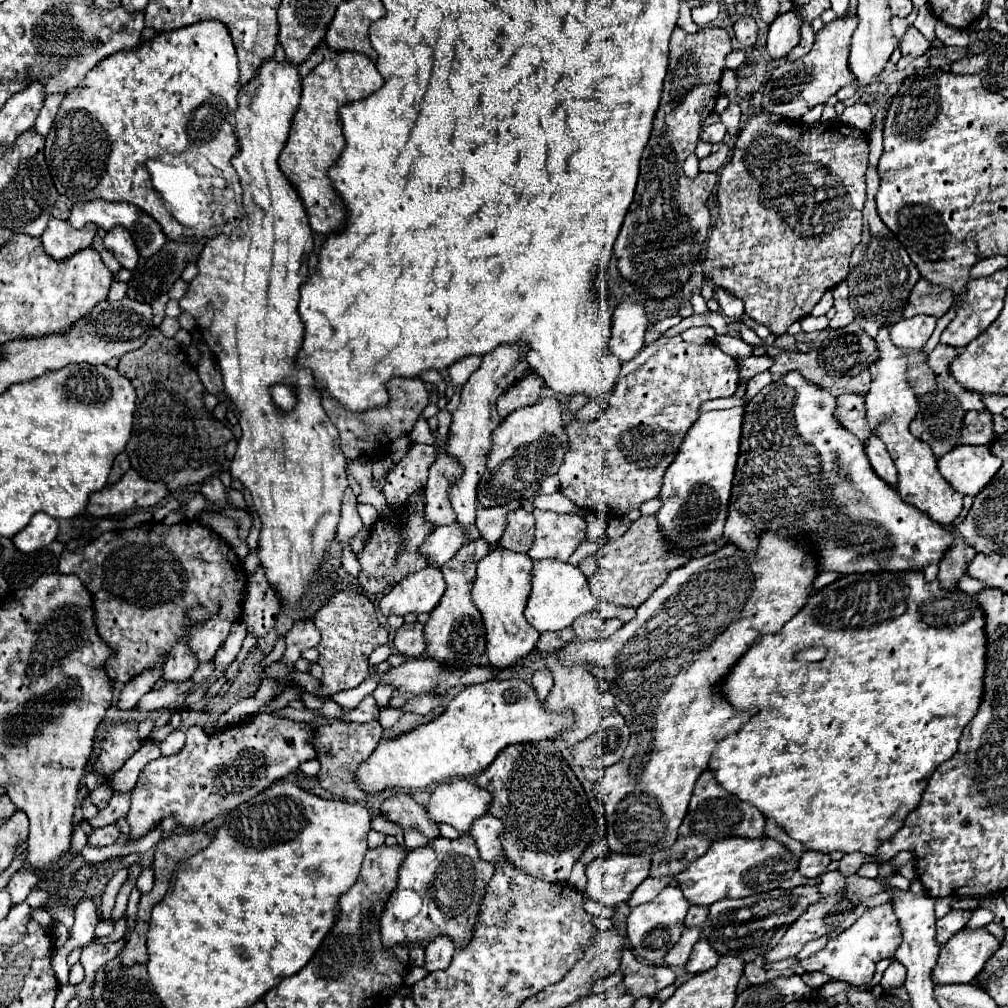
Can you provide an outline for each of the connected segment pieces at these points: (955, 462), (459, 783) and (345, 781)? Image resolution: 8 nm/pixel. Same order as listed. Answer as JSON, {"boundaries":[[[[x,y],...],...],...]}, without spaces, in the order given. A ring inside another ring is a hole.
{"boundaries":[[[[956,446],[938,460],[940,474],[954,490],[966,496],[976,496],[1000,470],[1002,462],[988,446]]],[[[448,780],[436,786],[428,802],[428,814],[434,822],[446,822],[460,834],[472,830],[472,822],[490,810],[492,794],[468,780]]],[[[378,720],[366,722],[366,724],[330,722],[330,724],[318,726],[314,730],[312,744],[316,744],[316,754],[320,760],[320,772],[316,776],[320,786],[338,798],[344,798],[344,800],[354,800],[354,802],[364,800],[366,794],[354,782],[354,770],[374,752],[380,738],[382,738],[382,726],[378,724]]]]}

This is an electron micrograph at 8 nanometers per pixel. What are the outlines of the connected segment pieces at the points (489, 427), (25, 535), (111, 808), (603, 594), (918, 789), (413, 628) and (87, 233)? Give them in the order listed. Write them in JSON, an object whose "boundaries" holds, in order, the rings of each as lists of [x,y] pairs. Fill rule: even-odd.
{"boundaries":[[[[522,342],[500,344],[498,348],[482,356],[480,368],[468,378],[468,382],[462,388],[462,400],[450,424],[450,438],[446,442],[446,450],[464,466],[464,474],[458,480],[454,480],[448,494],[450,504],[458,514],[458,524],[462,524],[464,528],[476,520],[476,504],[478,504],[476,486],[484,472],[486,454],[490,452],[490,446],[492,446],[492,432],[500,424],[500,416],[496,412],[496,398],[500,398],[504,390],[520,382],[520,378],[524,378],[530,372],[530,364],[526,362],[526,350],[528,346]]],[[[36,514],[30,520],[30,524],[12,538],[12,542],[22,552],[34,552],[34,550],[50,544],[56,538],[58,532],[58,520],[50,518],[48,514]]],[[[116,792],[110,802],[108,802],[108,808],[104,808],[102,812],[98,812],[98,816],[90,818],[88,824],[92,828],[102,828],[102,826],[108,826],[112,822],[116,822],[118,818],[126,816],[128,814],[128,806],[130,806],[130,794],[122,794],[122,792]]],[[[640,516],[628,532],[612,542],[606,542],[600,546],[596,558],[598,558],[598,570],[590,578],[594,594],[610,604],[616,606],[628,606],[628,608],[638,608],[664,580],[666,576],[678,568],[684,566],[692,556],[706,556],[716,552],[720,546],[728,544],[728,538],[718,538],[716,542],[698,546],[696,550],[688,550],[688,554],[668,554],[668,540],[664,534],[660,534],[660,526],[656,522],[656,516]]],[[[876,572],[876,574],[848,574],[812,594],[808,604],[782,628],[782,632],[762,638],[754,644],[734,666],[734,670],[726,676],[720,686],[724,698],[732,702],[736,710],[758,708],[760,712],[752,716],[736,734],[726,736],[710,758],[710,770],[714,772],[720,786],[724,786],[734,796],[752,802],[766,818],[776,820],[790,838],[802,842],[808,850],[822,852],[862,852],[866,856],[878,858],[880,842],[886,842],[896,834],[900,822],[890,822],[900,806],[906,806],[906,814],[920,804],[920,798],[928,786],[928,778],[932,770],[942,762],[950,760],[956,754],[958,740],[962,736],[964,726],[972,720],[976,710],[980,708],[980,698],[984,694],[984,654],[986,654],[988,638],[984,638],[984,610],[976,602],[976,596],[968,596],[962,590],[944,590],[932,586],[932,582],[924,580],[922,572]],[[810,646],[828,648],[828,656],[822,662],[796,662],[794,656],[800,650]]],[[[412,622],[404,624],[394,638],[394,648],[408,656],[408,658],[420,658],[426,650],[426,638],[424,638],[424,624]]],[[[50,218],[46,232],[42,234],[42,244],[44,250],[54,258],[54,260],[66,260],[72,254],[90,248],[92,240],[96,236],[96,226],[84,226],[82,230],[74,230],[66,220],[56,220]]]]}

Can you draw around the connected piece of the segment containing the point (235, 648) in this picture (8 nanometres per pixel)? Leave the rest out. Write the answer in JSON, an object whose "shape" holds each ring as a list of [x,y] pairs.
{"shape":[[[236,622],[236,626],[232,626],[232,634],[228,634],[228,638],[222,642],[220,650],[216,652],[214,664],[216,664],[216,674],[226,672],[226,668],[230,666],[230,662],[238,656],[240,648],[242,648],[242,640],[246,636],[246,628],[244,622]]]}

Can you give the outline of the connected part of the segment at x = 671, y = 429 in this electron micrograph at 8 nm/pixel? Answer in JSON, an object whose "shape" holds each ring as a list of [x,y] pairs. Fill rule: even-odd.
{"shape":[[[674,336],[670,338],[658,352],[654,352],[638,370],[630,372],[628,376],[622,376],[618,378],[616,382],[616,388],[612,392],[612,398],[610,398],[610,404],[608,408],[602,412],[602,416],[594,422],[578,422],[578,420],[570,420],[568,424],[564,424],[564,430],[566,430],[566,436],[568,436],[568,452],[564,454],[564,462],[562,466],[558,468],[558,478],[560,478],[560,492],[564,496],[568,496],[574,504],[578,504],[580,508],[599,514],[618,514],[618,516],[624,516],[628,514],[632,508],[640,508],[642,502],[650,500],[650,498],[656,498],[660,494],[660,488],[662,488],[662,478],[664,478],[664,472],[666,468],[672,464],[672,460],[676,458],[676,452],[688,432],[688,428],[696,422],[698,418],[698,408],[702,402],[706,400],[712,400],[712,398],[728,398],[736,392],[738,388],[738,362],[732,360],[732,356],[724,354],[716,344],[702,344],[702,346],[696,346],[696,344],[688,344],[684,342],[680,336]]]}

